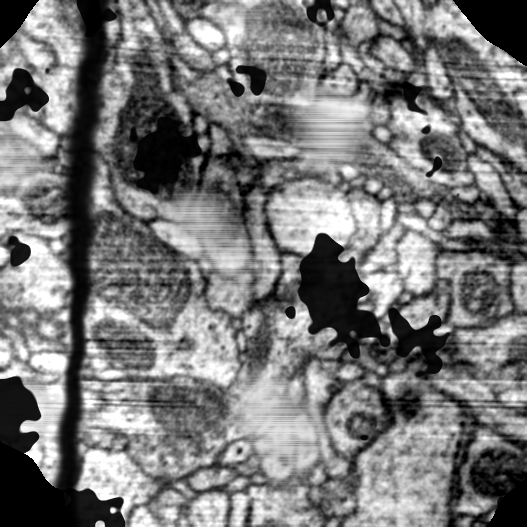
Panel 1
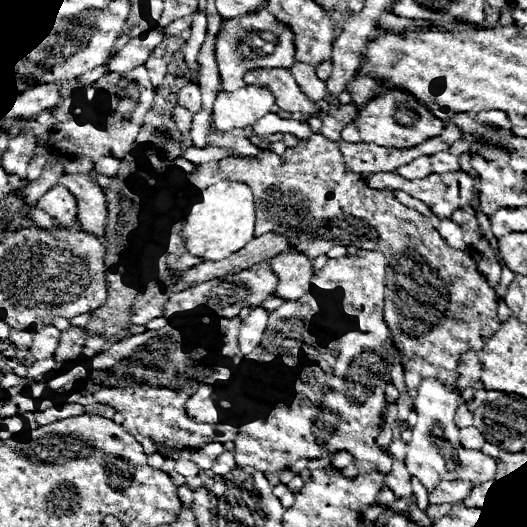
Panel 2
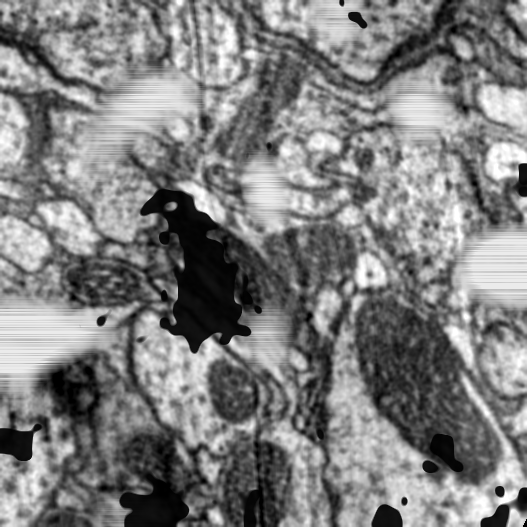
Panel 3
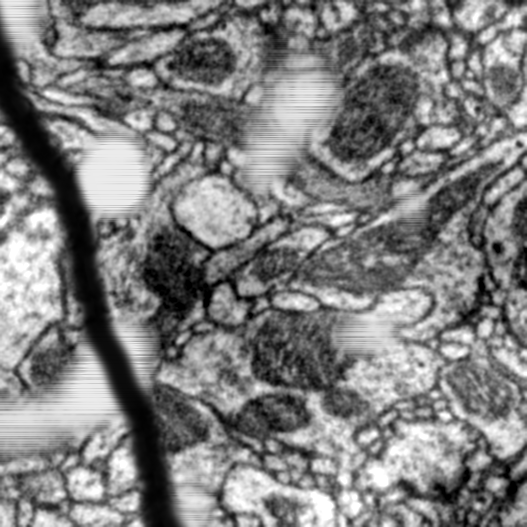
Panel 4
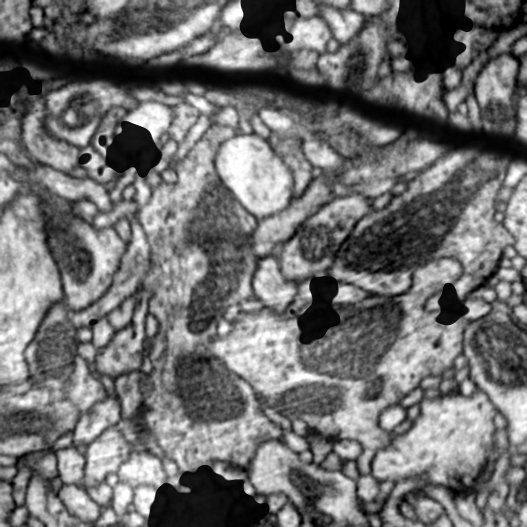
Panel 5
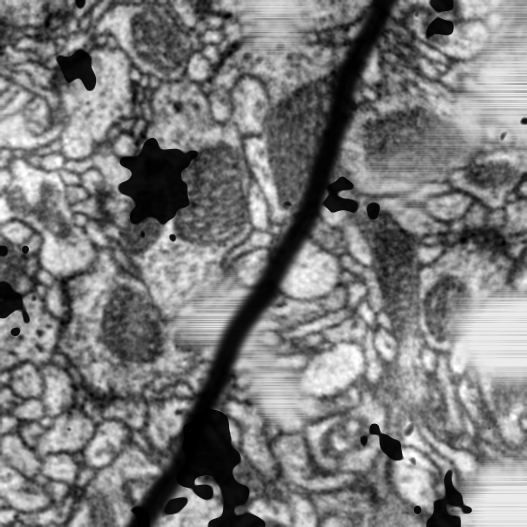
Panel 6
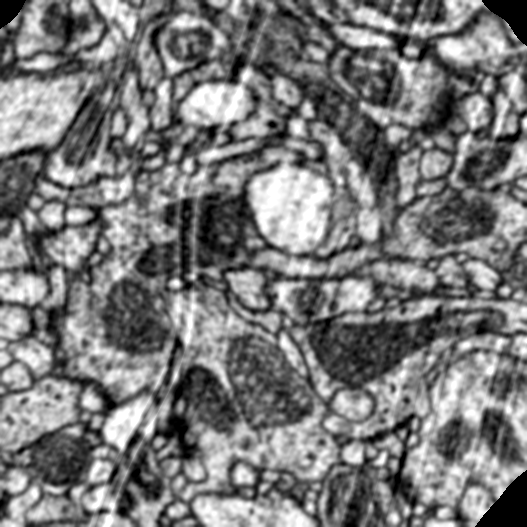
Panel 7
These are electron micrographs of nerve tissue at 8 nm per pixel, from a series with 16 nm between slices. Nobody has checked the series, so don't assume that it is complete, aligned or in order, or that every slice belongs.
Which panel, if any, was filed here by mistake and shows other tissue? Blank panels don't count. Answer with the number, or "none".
3

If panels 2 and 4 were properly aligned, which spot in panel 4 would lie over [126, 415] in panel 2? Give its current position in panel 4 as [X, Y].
[469, 244]

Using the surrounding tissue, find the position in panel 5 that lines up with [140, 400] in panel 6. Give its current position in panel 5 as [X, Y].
[141, 377]

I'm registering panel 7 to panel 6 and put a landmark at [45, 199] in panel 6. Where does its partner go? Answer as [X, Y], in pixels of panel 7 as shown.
[143, 480]

